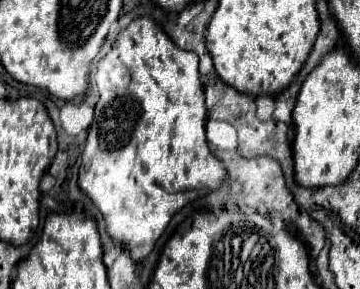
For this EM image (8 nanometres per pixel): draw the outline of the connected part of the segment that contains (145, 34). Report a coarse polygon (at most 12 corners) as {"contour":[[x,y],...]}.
{"contour":[[121,30],[79,186],[133,260],[219,188],[193,52]]}

